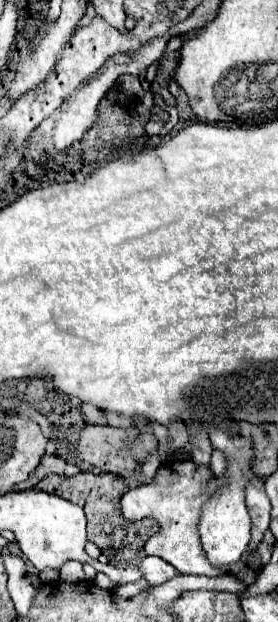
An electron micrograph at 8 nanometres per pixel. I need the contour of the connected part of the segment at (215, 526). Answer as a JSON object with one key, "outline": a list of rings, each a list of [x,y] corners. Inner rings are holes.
{"outline":[[[214,430],[210,434],[210,442],[213,449],[222,450],[228,458],[228,472],[226,472],[228,486],[208,500],[208,504],[202,510],[198,530],[208,560],[214,562],[214,566],[226,566],[238,562],[250,542],[250,516],[244,504],[244,484],[246,484],[244,470],[250,468],[252,448],[250,448],[250,440],[244,440],[242,436],[226,436],[222,430]]]}

